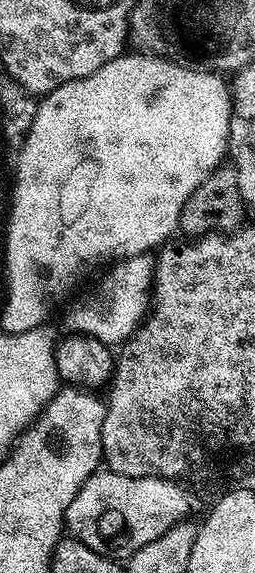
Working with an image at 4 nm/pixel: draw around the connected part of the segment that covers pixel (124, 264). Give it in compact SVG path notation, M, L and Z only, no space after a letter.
M148 253L135 255L113 262L108 269L109 271L69 309L67 330L77 335L89 335L109 345L120 345L136 332L136 328L144 322L150 310L154 259Z

